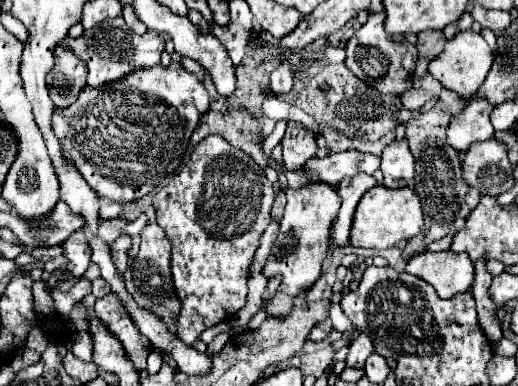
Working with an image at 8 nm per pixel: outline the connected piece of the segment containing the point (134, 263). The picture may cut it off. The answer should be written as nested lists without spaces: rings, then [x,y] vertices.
[[[149,222],[141,230],[139,254],[135,258],[129,258],[127,270],[123,276],[127,278],[127,290],[131,290],[131,294],[135,294],[135,300],[139,302],[139,306],[149,306],[149,310],[157,310],[161,314],[161,318],[175,332],[173,320],[175,320],[175,314],[179,314],[179,302],[175,302],[175,292],[171,286],[169,260],[171,260],[171,246],[165,240],[163,228],[159,228],[159,224],[155,224],[155,222]]]

